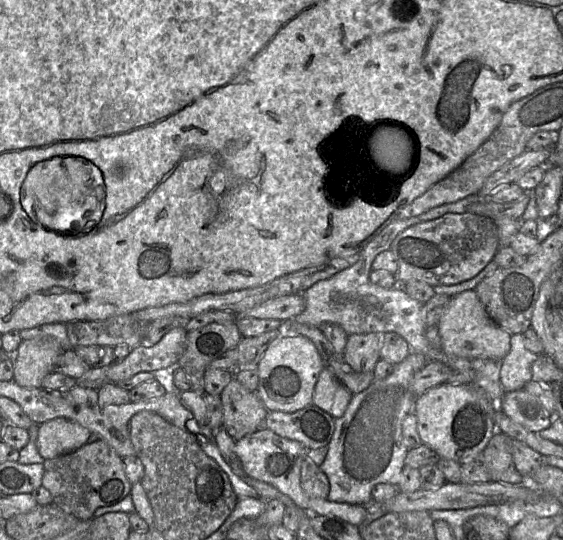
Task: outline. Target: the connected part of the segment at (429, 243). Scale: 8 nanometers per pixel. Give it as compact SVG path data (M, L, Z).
M465 212L446 214L405 229L394 239L390 250L398 259L398 285L421 281L435 287L455 285L474 278L493 261L499 246L499 233L494 220Z

